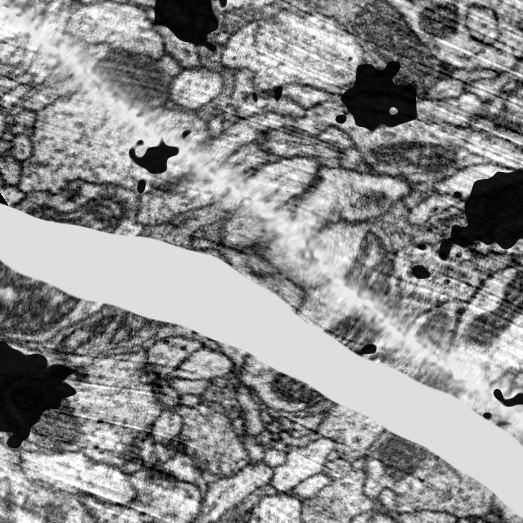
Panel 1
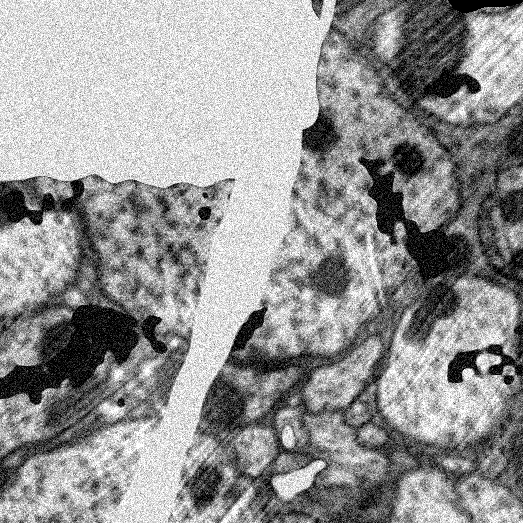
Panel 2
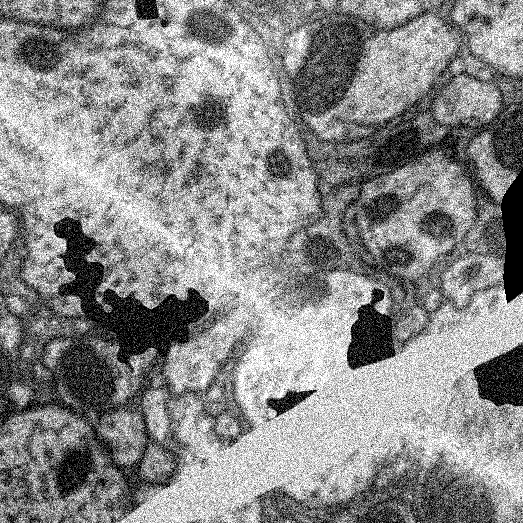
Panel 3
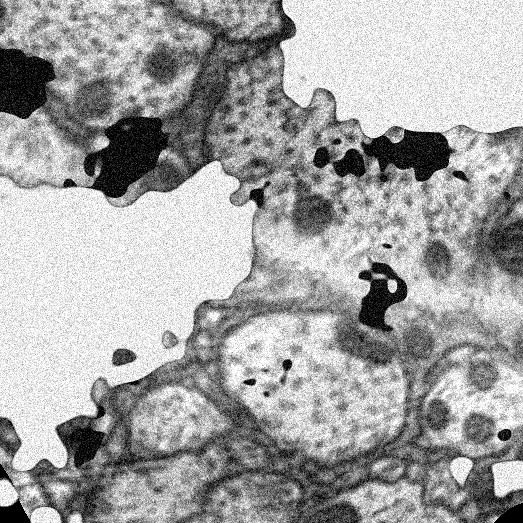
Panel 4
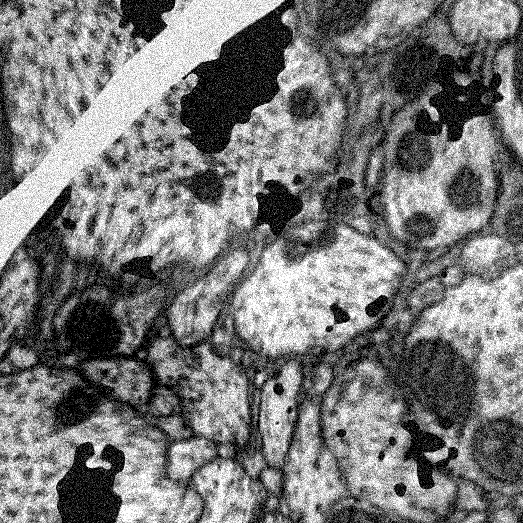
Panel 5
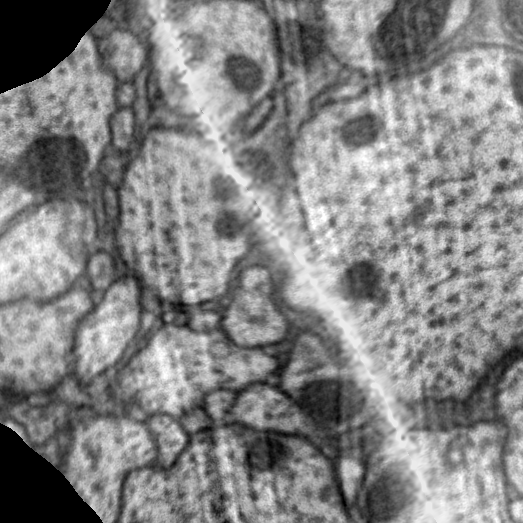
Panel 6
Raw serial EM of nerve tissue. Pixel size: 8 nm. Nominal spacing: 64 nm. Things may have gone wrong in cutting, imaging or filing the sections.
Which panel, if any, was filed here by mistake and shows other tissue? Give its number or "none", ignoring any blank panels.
1

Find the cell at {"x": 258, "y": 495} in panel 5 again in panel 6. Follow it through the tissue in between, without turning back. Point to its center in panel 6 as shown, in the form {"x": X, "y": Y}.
{"x": 101, "y": 456}

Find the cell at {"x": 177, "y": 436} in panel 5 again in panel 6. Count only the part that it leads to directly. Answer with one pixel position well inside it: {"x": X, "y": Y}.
{"x": 197, "y": 420}

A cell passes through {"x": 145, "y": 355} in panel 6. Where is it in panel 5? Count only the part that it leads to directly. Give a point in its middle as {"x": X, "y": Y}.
{"x": 216, "y": 391}

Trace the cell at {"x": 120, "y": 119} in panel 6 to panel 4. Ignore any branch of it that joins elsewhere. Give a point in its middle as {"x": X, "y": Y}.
{"x": 392, "y": 470}

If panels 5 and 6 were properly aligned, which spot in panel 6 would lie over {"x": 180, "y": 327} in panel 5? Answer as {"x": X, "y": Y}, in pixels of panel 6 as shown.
{"x": 257, "y": 337}

